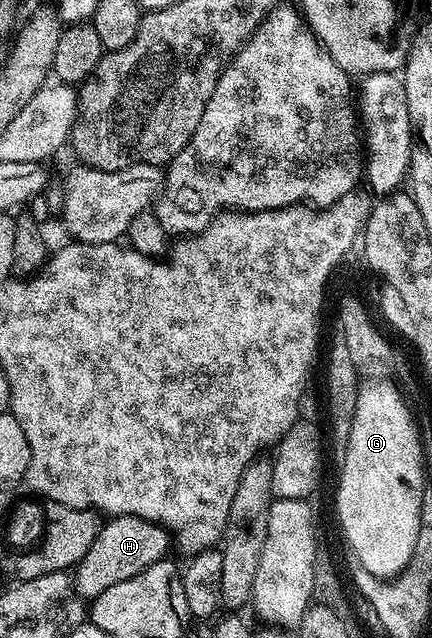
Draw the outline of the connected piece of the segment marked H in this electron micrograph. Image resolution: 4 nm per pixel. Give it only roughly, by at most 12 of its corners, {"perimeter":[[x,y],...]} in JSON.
{"perimeter":[[111,516],[73,569],[93,601],[108,586],[167,559],[171,533]]}

